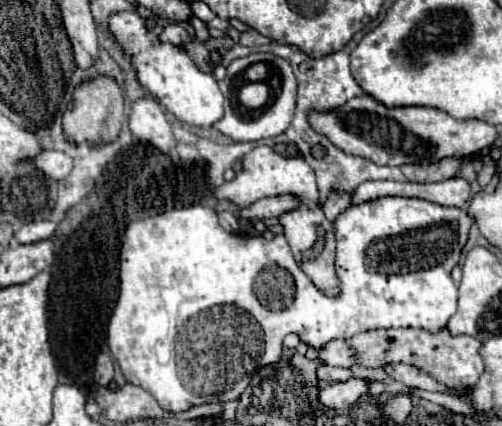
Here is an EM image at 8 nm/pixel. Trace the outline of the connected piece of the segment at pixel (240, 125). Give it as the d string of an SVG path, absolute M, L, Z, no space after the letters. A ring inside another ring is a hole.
M251 53L251 55L247 55L247 57L235 59L235 61L227 67L227 77L225 77L223 81L219 81L219 87L221 87L223 95L225 95L225 115L223 115L223 119L221 119L219 123L215 123L213 127L215 127L217 131L221 131L223 135L231 137L233 141L239 141L239 143L261 141L261 139L267 139L267 137L281 135L281 133L289 127L289 123L291 123L291 119L293 119L293 111L295 111L297 81L295 81L295 75L293 75L293 71L291 71L291 67L289 67L289 63L287 63L285 59L279 59L279 57L271 55L271 53ZM253 63L267 63L269 67L275 67L275 69L279 69L279 73L281 73L281 91L277 91L277 99L275 99L275 101L269 101L269 105L267 105L257 117L253 117L253 111L249 111L249 109L239 113L241 107L239 107L239 105L237 105L237 107L233 105L233 99L235 99L235 93L233 93L233 77L235 77L235 75L241 75L241 73L243 73L249 65L253 65Z

